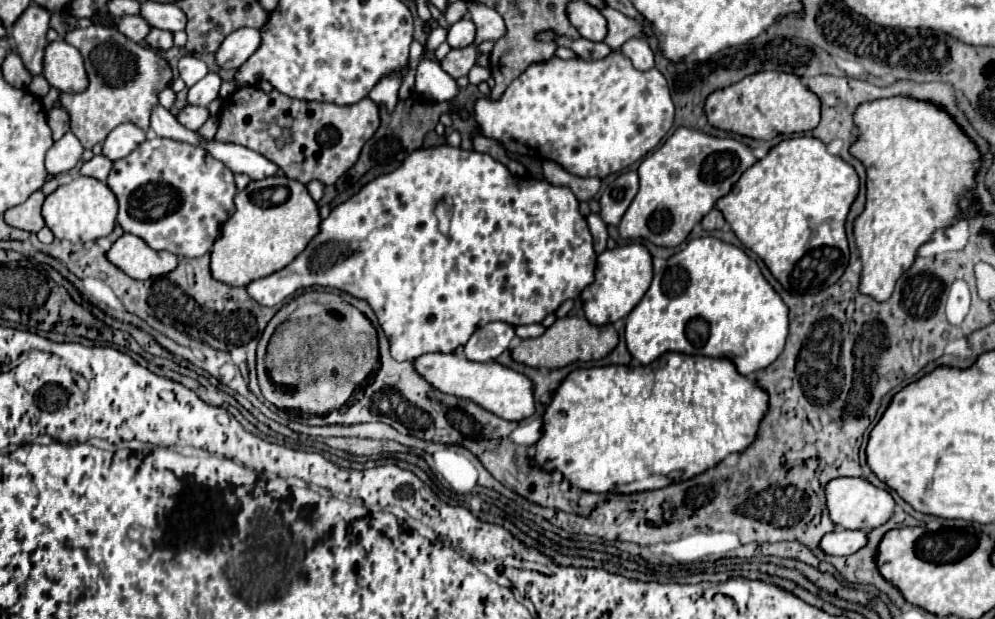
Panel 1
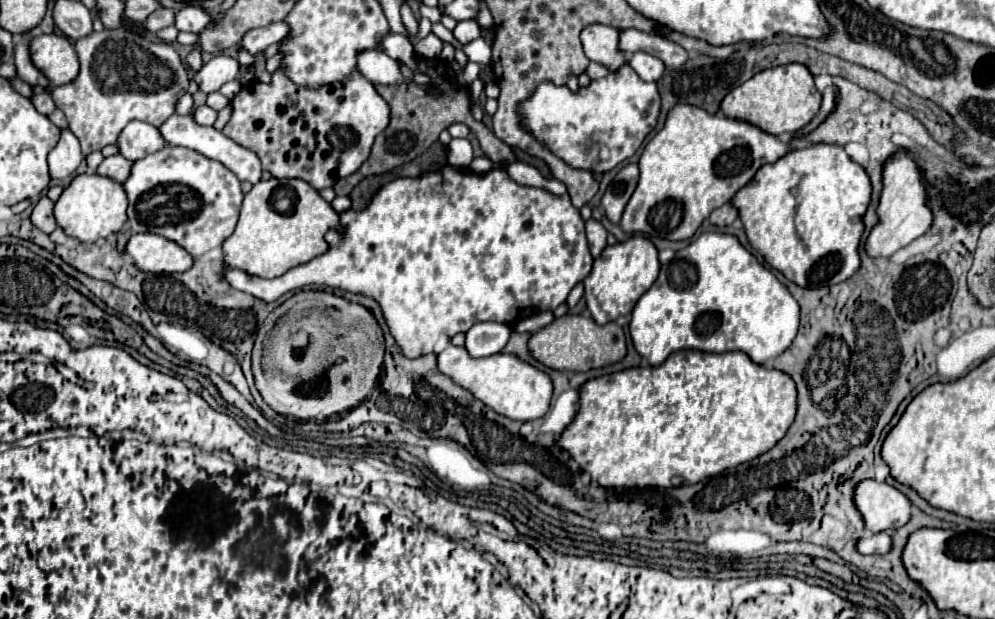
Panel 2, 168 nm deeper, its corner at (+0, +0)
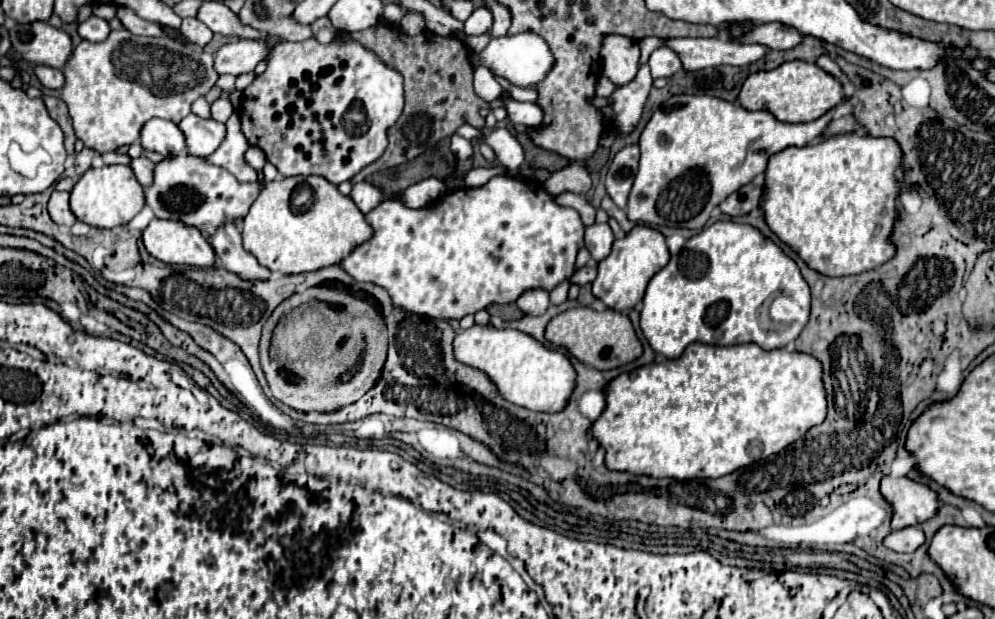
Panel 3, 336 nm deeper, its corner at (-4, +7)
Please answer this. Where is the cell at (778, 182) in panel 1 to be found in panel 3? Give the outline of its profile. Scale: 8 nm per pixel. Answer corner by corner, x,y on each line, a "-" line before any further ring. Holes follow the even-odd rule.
850,132
850,134
838,134
838,136
832,136
820,144
814,144
814,146
804,146
804,148
786,148
778,154
774,154
768,162
768,170
766,170
766,190
764,190
764,202
762,202
762,212
764,212
764,218
766,218
766,224
770,226
770,230
782,240
786,242
788,246
792,246
798,256
816,272
820,274
826,274
826,276
848,276
848,274
860,274
860,272
866,272
866,270
872,270
872,268
878,268
882,266
884,262
888,262
890,258
894,258
896,254
896,246
890,242
890,236
892,236
892,230
894,230
894,222
898,220
898,196
902,192
902,186
906,188
908,182
906,182
906,176
904,178
898,178
896,172
902,170
902,150
898,146
898,142
894,142
894,138
874,138
870,134
856,134
856,132

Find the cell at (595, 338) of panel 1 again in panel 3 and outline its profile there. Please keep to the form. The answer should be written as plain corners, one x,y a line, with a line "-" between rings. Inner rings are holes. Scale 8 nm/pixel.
588,306
570,308
550,320
546,328
546,338
556,346
564,346
574,358
590,364
596,370
612,370
630,364
642,354
642,344
636,338
630,318
616,310
596,312

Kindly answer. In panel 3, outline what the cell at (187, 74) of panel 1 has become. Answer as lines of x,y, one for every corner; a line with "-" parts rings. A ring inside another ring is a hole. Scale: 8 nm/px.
186,18
186,20
182,22
180,32
182,32
192,44
196,44
196,46
206,46
206,44
212,40
212,36
214,36
212,30
210,30
206,24
198,22
198,18

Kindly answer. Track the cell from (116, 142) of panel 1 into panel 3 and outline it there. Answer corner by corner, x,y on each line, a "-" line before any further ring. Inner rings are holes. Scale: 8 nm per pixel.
152,118
144,124
140,132
140,144
146,150
158,154
180,154
186,150
186,138
182,138
182,130
174,122
166,122
162,118

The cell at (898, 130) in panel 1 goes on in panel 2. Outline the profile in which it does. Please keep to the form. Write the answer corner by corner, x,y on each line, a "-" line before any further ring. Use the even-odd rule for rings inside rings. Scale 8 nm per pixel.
896,151
882,163
882,185
880,203
876,209
878,223
872,227
864,243
864,249
870,257
894,255
898,249
924,235
934,221
932,209
928,205
928,185
924,183
924,173
908,151

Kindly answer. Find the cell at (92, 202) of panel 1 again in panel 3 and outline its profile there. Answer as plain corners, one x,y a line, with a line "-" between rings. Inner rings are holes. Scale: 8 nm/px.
102,166
90,168
74,186
70,194
70,208
78,220
96,228
114,228
128,224
144,208
142,184
134,178
130,166

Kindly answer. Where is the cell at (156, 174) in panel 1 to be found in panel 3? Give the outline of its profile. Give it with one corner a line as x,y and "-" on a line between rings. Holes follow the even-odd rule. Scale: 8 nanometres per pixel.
176,156
156,164
154,184
144,190
146,206
154,210
158,218
178,218
190,226
202,230
208,238
224,222
234,222
238,216
246,216
252,202
258,198
264,182
242,184
224,168
208,164
198,156

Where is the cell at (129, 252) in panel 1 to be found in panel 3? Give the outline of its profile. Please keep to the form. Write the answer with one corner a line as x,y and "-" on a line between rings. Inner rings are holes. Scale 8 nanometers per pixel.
154,218
144,230
142,240
146,250
166,264
210,268
216,260
206,236
184,222

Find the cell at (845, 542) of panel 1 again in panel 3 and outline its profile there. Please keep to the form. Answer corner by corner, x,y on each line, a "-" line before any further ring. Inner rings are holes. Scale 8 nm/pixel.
910,526
910,528
902,528
902,530
894,530
890,536
886,536
884,544
894,550
894,552
914,552
918,550
922,544
926,542
924,530
918,526

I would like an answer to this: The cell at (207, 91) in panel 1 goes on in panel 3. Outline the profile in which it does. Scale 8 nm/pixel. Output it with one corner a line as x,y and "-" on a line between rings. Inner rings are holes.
264,38
256,40
236,40
228,46
222,46
216,52
216,70
218,74
244,74
254,72
258,62
268,56
268,44

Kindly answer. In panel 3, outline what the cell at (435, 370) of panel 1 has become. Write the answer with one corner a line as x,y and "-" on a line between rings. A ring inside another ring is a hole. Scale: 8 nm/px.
474,324
456,336
454,354
460,362
486,372
498,386
502,398
534,412
564,410
576,386
576,370
566,354
546,348
534,336
514,328

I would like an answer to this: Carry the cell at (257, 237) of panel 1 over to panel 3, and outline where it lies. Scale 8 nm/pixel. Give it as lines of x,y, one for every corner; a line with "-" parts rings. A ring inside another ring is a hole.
292,176
274,182
266,182
264,190
252,204
250,212
244,218
242,240
244,248
268,270
282,274
300,274
314,272
320,268
328,268
340,264
356,246
370,240
374,236
372,226
366,222
366,216
358,210
350,196
338,192
334,184
320,176

